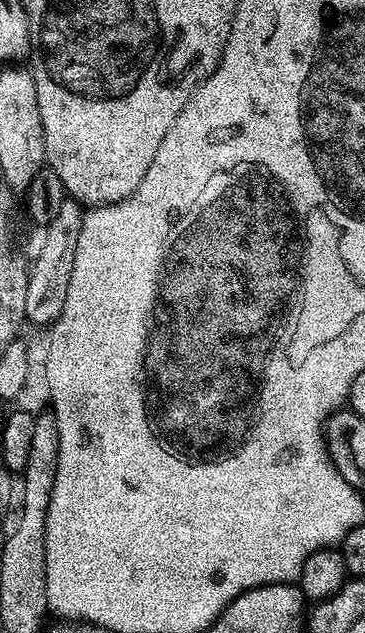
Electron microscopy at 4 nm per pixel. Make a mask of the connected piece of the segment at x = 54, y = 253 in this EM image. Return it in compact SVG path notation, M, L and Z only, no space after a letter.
M66 198L64 205L60 205L60 210L56 212L56 217L48 221L41 232L42 244L38 247L38 256L29 264L26 317L31 324L35 323L43 329L53 325L64 309L64 297L68 297L68 281L72 277L72 261L76 257L76 244L80 241L83 214L83 204L76 199Z

